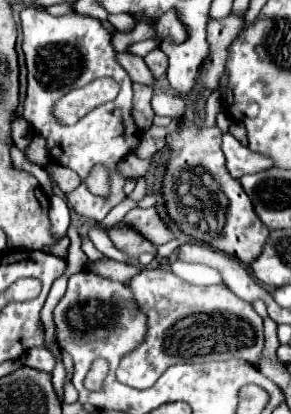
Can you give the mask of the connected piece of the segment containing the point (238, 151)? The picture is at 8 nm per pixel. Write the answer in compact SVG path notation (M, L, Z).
M224 133L224 137L222 137L222 151L226 155L226 167L228 167L230 175L236 179L240 179L246 173L260 173L264 169L274 167L270 157L250 151L238 139L234 139L230 133Z

